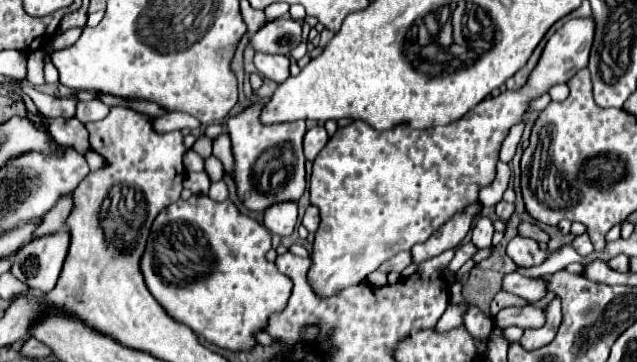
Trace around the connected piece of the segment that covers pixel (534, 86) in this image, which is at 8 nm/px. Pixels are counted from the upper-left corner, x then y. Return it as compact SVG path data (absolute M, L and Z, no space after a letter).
M585 17L585 19L571 19L567 21L561 29L557 29L551 39L547 41L547 49L543 51L537 67L533 69L527 85L519 91L505 91L505 93L499 93L497 97L487 97L485 101L481 101L473 111L469 111L463 119L451 123L451 125L445 125L445 127L433 127L433 129L425 129L425 131L415 131L407 125L399 125L399 127L393 127L389 131L375 131L373 127L369 127L365 121L353 121L349 123L347 127L339 129L331 139L329 143L321 149L321 153L317 155L317 159L313 161L313 173L311 173L311 205L319 207L321 211L321 223L319 223L319 229L315 231L315 241L313 241L313 251L311 251L311 267L309 267L309 281L311 281L311 289L319 295L319 297L331 297L331 295L337 295L339 291L343 291L345 287L351 287L351 285L359 285L361 281L367 279L367 275L371 271L375 271L383 261L391 259L393 255L397 255L399 251L409 251L413 245L417 243L423 243L425 239L429 239L447 219L451 219L455 213L463 211L469 203L477 201L477 193L481 187L489 185L493 179L495 179L495 165L497 165L497 157L499 157L499 147L503 143L503 139L507 137L509 129L519 123L525 115L525 109L527 109L527 103L543 93L547 93L547 89L555 83L567 83L579 69L587 67L587 59L589 59L589 51L591 51L591 45L593 45L593 37L595 37L595 19L593 17Z

